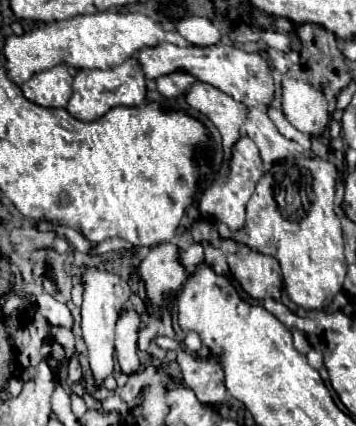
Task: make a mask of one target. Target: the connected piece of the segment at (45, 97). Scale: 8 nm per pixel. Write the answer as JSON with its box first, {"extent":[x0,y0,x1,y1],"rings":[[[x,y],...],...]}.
{"extent":[22,65,72,107],"rings":[[[58,65],[54,69],[36,73],[22,87],[22,95],[42,107],[66,107],[72,95],[72,75],[68,67]]]}

